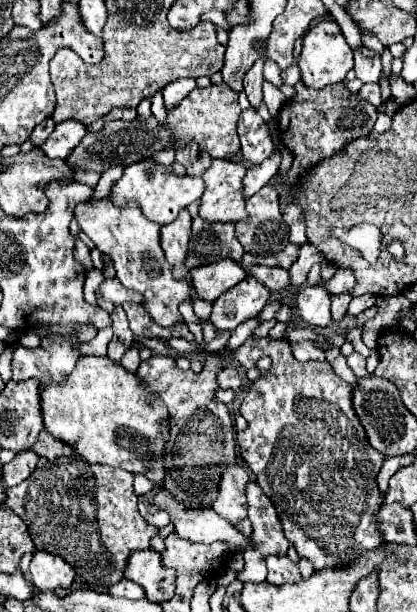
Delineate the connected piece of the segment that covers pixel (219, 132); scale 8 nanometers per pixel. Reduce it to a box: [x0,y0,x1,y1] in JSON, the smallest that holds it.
[66,82,240,172]

